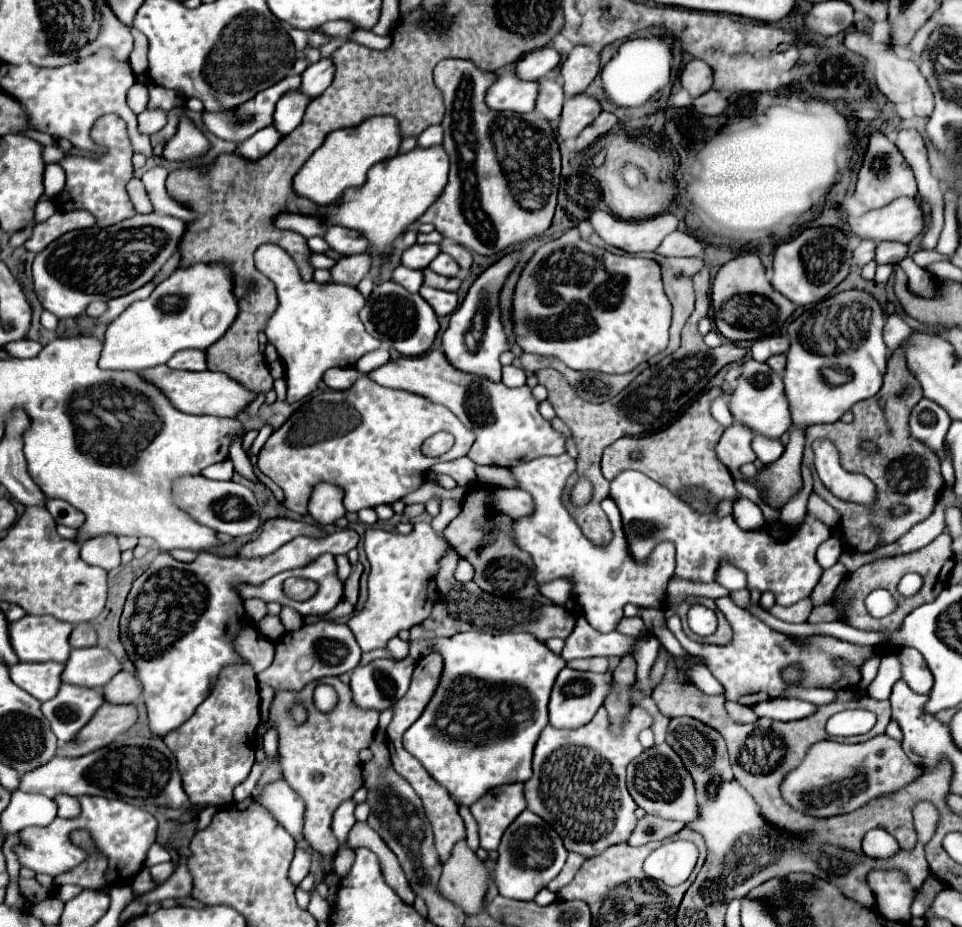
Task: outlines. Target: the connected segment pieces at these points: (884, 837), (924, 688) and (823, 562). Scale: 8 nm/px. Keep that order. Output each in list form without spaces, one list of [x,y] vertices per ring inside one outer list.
[[[872,829],[862,839],[862,851],[870,857],[890,857],[898,851],[898,841],[884,829]]]
[[[904,647],[900,649],[898,655],[902,661],[902,679],[908,683],[908,687],[916,693],[930,693],[934,679],[920,651],[912,647]]]
[[[830,537],[830,539],[826,539],[826,541],[818,547],[816,559],[818,559],[818,563],[820,563],[822,569],[828,569],[828,567],[832,567],[832,565],[838,561],[840,553],[842,553],[842,543],[840,543],[836,537]]]

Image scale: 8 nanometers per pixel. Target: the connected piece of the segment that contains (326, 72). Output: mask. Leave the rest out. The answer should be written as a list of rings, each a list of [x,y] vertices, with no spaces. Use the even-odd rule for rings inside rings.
[[[330,57],[320,59],[318,63],[312,63],[304,73],[302,73],[302,91],[310,97],[318,97],[320,93],[326,91],[326,87],[334,79],[334,63]]]

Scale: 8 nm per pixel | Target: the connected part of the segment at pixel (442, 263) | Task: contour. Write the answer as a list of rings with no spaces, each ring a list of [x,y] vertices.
[[[440,253],[428,267],[430,267],[432,271],[440,273],[440,275],[446,275],[446,277],[454,277],[454,275],[458,275],[458,271],[460,271],[458,263],[456,263],[450,255],[446,255],[446,253]]]

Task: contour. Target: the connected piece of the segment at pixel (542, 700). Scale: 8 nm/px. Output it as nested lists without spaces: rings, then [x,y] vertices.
[[[458,633],[454,637],[410,643],[412,659],[416,659],[416,655],[424,657],[432,651],[438,651],[444,657],[444,673],[428,709],[404,735],[406,751],[448,789],[458,805],[472,805],[494,787],[528,781],[532,777],[534,745],[540,731],[548,725],[546,707],[550,689],[556,675],[566,667],[566,661],[528,633]]]

